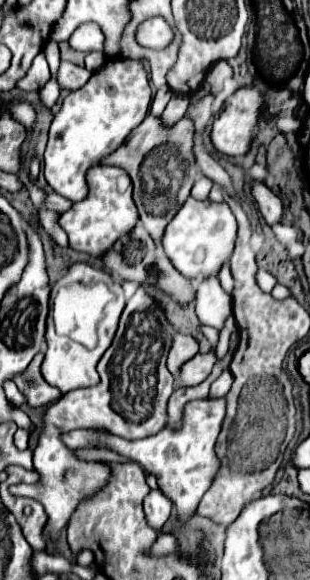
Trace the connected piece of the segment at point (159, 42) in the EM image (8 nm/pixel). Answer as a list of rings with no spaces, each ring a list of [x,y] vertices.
[[[149,18],[137,30],[137,42],[143,48],[151,50],[165,50],[171,44],[173,36],[175,32],[165,18]]]

